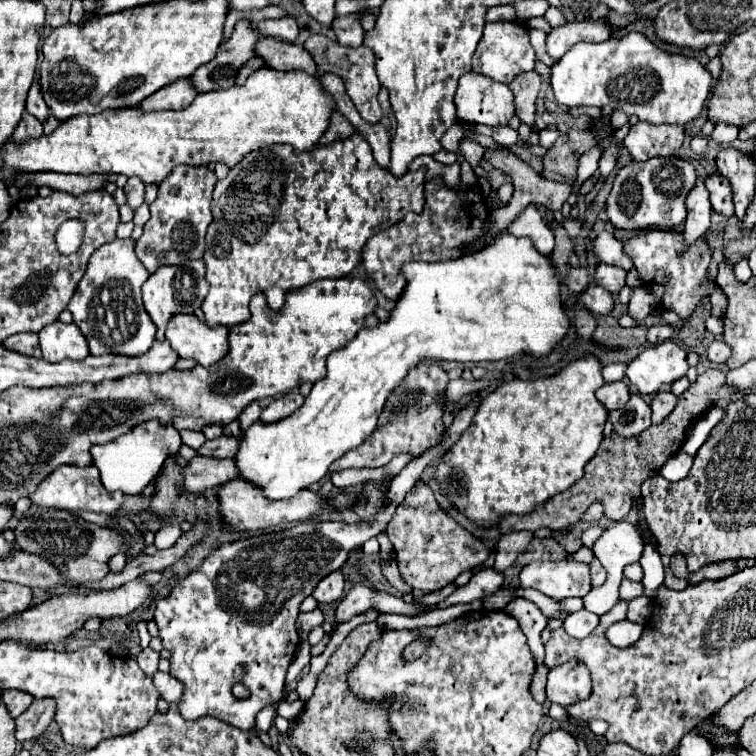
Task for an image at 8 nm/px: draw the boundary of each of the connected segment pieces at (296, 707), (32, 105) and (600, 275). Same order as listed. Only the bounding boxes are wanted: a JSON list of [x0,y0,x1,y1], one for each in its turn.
[[277,701,303,719],[27,81,49,121],[593,263,625,293]]

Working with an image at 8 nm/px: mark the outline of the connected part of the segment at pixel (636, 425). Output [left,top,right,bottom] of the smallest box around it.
[609,393,651,437]

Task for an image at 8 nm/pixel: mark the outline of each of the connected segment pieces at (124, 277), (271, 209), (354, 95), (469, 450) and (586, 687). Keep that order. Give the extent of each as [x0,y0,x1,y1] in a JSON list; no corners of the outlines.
[[69,239,155,357],[201,133,425,327],[303,33,381,123],[435,355,607,527],[547,663,591,705]]

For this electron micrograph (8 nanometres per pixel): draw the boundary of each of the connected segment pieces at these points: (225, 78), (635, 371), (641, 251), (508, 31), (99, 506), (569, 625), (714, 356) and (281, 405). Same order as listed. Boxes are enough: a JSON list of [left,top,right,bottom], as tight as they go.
[[191,19,263,93],[627,341,687,393],[623,229,719,321],[473,21,535,83],[29,465,125,515],[563,609,599,637],[707,341,733,363],[261,391,305,423]]

